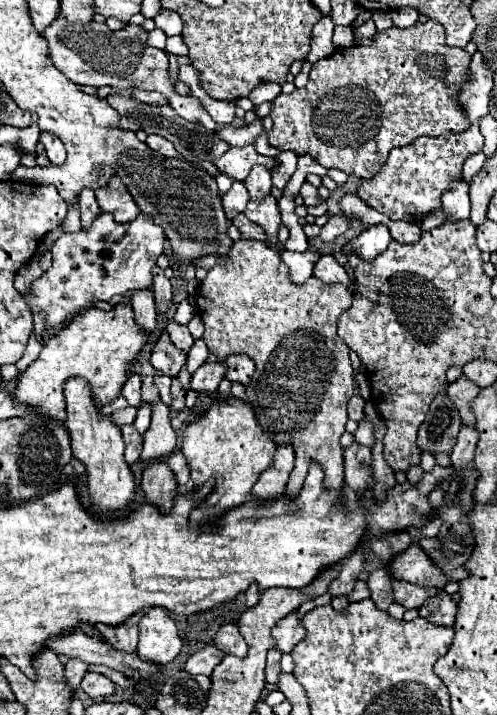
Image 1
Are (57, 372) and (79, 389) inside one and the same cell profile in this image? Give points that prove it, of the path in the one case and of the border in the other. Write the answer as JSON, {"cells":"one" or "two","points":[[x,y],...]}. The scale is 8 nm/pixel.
{"cells":"two","points":[[63,421],[66,420],[68,414],[66,414],[66,403],[62,388],[66,380],[74,376],[81,376],[90,383],[94,402],[100,409]]}

